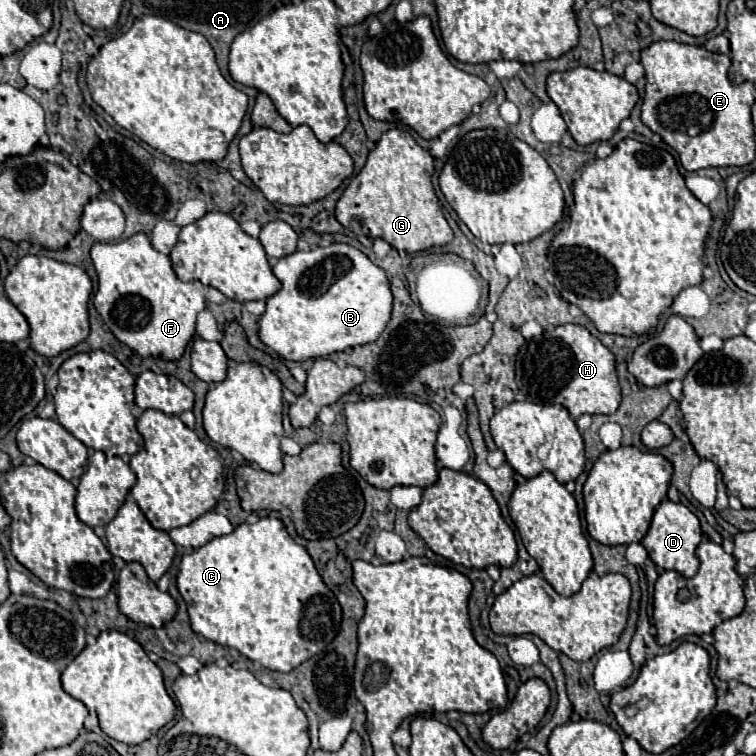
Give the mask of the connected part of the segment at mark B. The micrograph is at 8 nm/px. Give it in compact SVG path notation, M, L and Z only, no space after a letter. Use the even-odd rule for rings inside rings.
M350 244L314 246L308 252L298 250L280 258L272 272L280 280L282 288L266 300L266 310L258 320L258 336L268 348L286 360L302 362L308 358L330 356L356 344L374 342L390 320L392 292L384 270Z

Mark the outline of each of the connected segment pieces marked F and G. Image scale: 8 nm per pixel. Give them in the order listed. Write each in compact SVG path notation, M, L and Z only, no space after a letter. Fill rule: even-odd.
M134 234L120 242L96 242L90 250L92 264L98 274L98 292L94 294L94 308L98 314L110 314L102 316L108 330L126 346L130 346L134 352L138 352L144 358L156 356L162 360L178 360L186 344L192 340L196 332L196 316L206 308L204 300L204 286L200 282L182 282L172 270L170 258L156 252L148 240L146 234Z
M398 128L384 132L376 142L376 148L370 150L364 168L340 196L336 204L336 220L354 234L386 240L400 256L452 242L454 234L440 212L430 182L432 162L434 158L430 152L420 148L410 132Z

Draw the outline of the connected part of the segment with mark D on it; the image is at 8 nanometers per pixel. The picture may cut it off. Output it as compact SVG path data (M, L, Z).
M662 500L652 516L652 524L642 540L642 546L648 550L650 560L662 568L662 570L674 570L680 572L686 578L692 578L698 572L698 558L696 558L696 546L702 540L700 520L684 506L674 504L670 500Z

